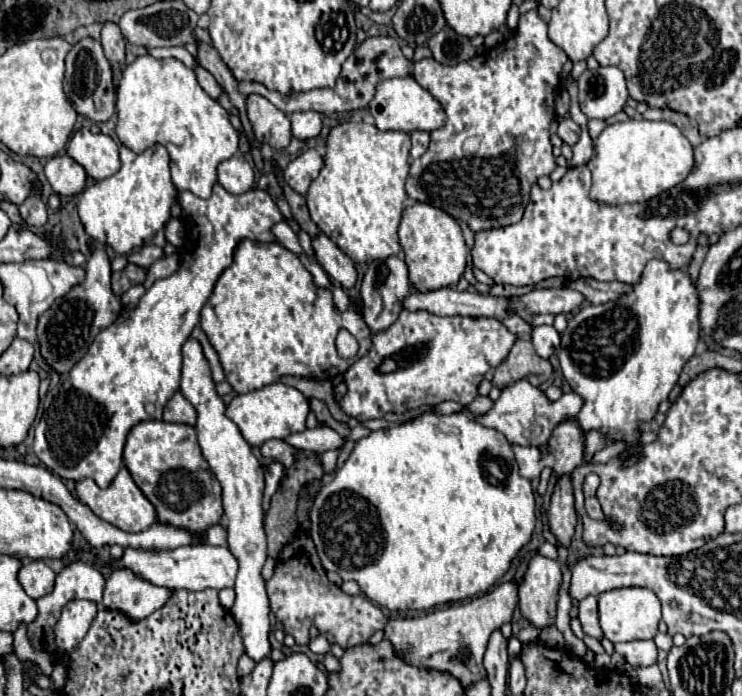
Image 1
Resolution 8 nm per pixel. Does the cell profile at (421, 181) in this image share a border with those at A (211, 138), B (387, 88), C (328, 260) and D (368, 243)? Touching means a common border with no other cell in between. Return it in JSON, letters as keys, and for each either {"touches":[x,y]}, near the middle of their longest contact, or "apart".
{"A":"apart","B":{"touches":[435,100]},"C":"apart","D":{"touches":[405,181]}}

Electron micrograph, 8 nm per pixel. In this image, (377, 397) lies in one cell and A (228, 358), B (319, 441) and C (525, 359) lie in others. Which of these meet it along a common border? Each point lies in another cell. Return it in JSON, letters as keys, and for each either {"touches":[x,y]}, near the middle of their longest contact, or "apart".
{"A":{"touches":[362,356]},"B":"apart","C":{"touches":[507,354]}}

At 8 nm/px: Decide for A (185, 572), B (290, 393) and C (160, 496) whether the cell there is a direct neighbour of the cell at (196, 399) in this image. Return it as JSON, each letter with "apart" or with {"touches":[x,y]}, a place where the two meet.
{"A":{"touches":[237,562]},"B":{"touches":[237,427]},"C":{"touches":[211,471]}}

